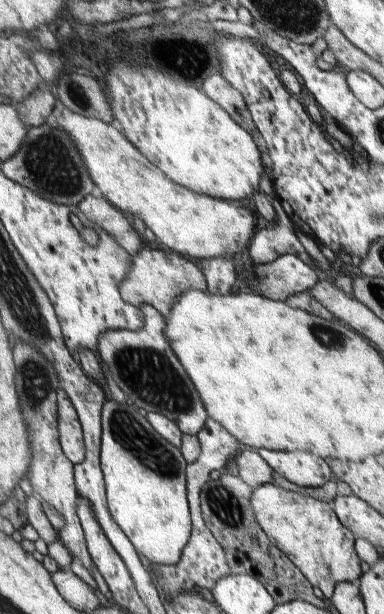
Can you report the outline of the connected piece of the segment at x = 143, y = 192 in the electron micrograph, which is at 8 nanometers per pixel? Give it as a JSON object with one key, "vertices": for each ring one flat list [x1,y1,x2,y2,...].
{"vertices":[[62,102,52,110,60,128,64,128,80,150,92,176,94,192,108,200,129,218,139,217,160,244,195,260,214,256,233,258,244,250,254,234,254,216,248,208,227,199,210,198,176,184,158,166,152,164,115,124,104,124,68,110]]}

